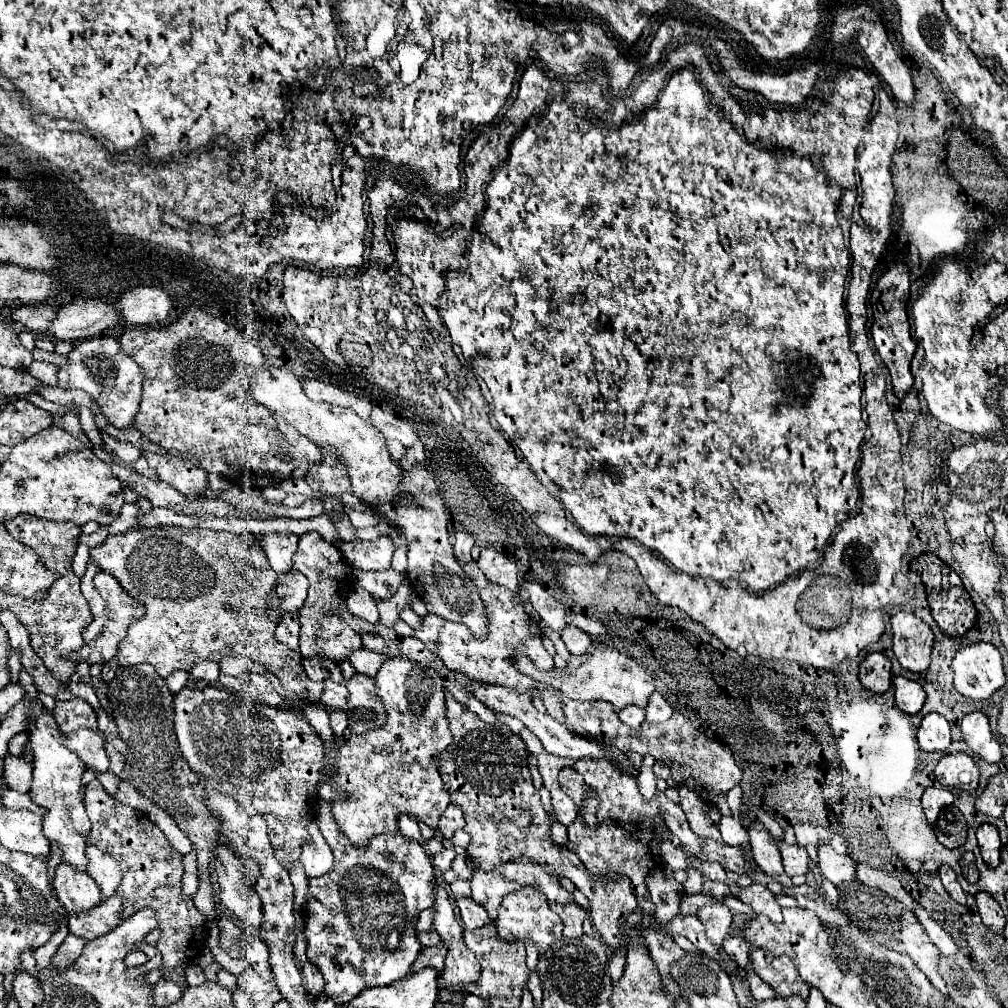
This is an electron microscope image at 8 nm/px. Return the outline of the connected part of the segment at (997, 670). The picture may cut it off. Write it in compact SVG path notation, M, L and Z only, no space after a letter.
M975 642L959 650L953 670L955 688L971 700L985 700L1005 684L1001 654L989 642Z

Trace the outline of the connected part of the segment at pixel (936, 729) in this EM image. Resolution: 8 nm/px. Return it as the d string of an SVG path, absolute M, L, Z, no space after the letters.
M927 714L919 726L917 738L925 752L945 752L951 744L949 722L941 714Z

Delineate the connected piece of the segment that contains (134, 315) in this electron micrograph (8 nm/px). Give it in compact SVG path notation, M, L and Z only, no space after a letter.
M139 286L125 292L119 298L121 318L131 326L157 326L157 322L169 322L175 310L175 298L163 288Z

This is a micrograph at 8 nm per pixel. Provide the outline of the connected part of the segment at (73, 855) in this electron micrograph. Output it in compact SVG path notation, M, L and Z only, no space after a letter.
M31 698L29 704L29 728L25 730L29 736L29 750L31 750L31 764L33 764L33 778L29 786L29 796L35 804L45 808L43 814L43 834L49 838L51 844L57 844L61 850L61 862L73 866L75 870L85 870L85 836L91 828L91 822L85 814L83 794L81 794L81 774L85 764L65 746L65 738L49 710L41 706L39 700Z

